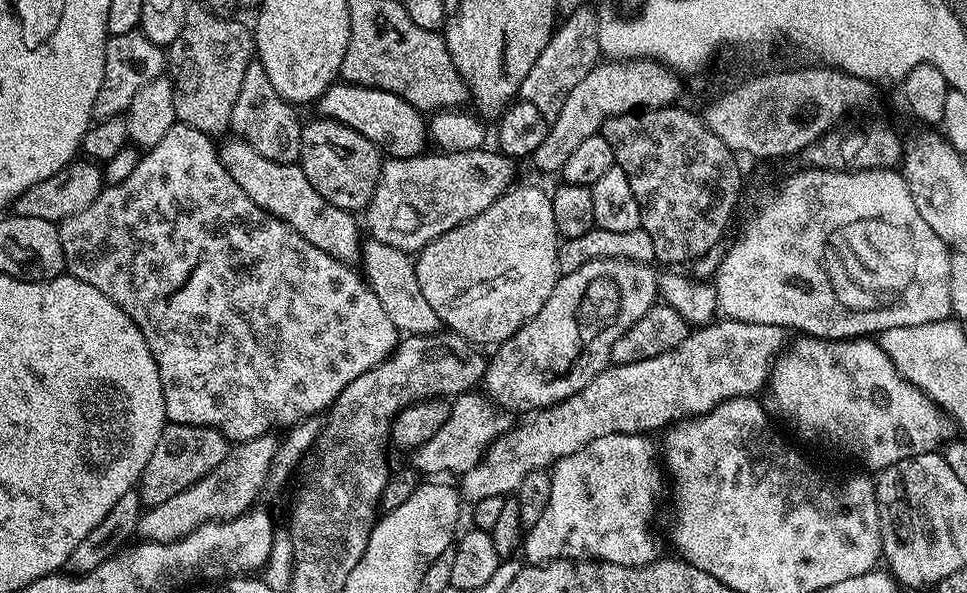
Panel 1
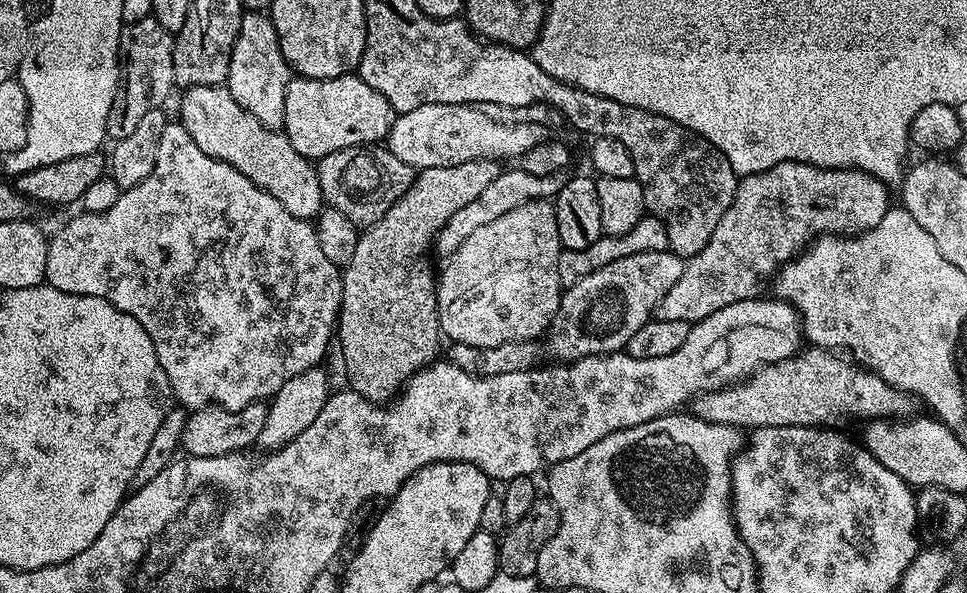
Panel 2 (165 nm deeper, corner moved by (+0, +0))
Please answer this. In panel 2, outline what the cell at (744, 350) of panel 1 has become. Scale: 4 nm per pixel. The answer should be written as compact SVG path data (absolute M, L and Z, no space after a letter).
M815 346L805 347L789 360L767 364L738 384L704 392L690 404L691 415L698 419L741 430L762 426L814 428L836 426L839 420L867 422L908 418L917 408L913 397L907 392L899 392L875 372L835 351Z

